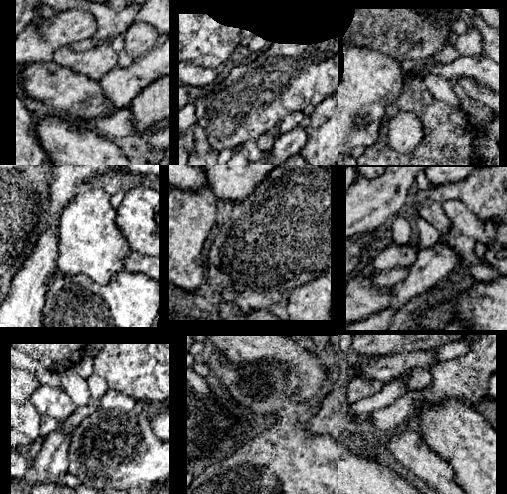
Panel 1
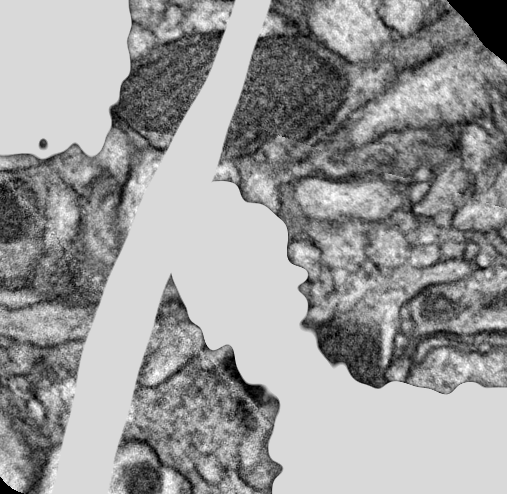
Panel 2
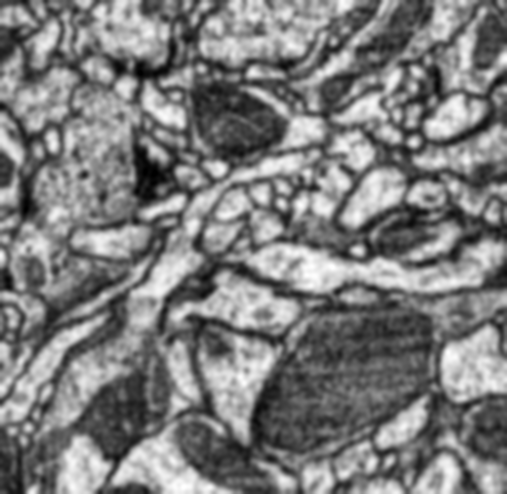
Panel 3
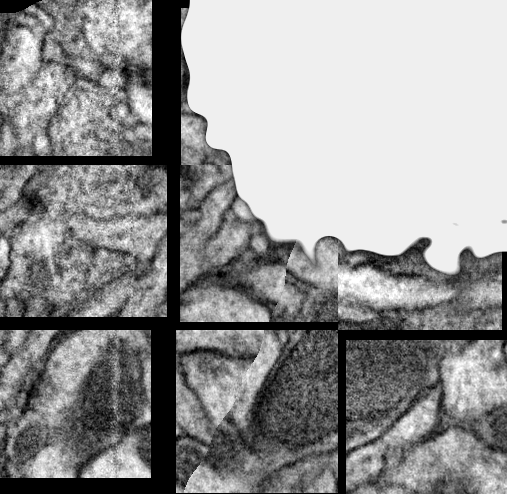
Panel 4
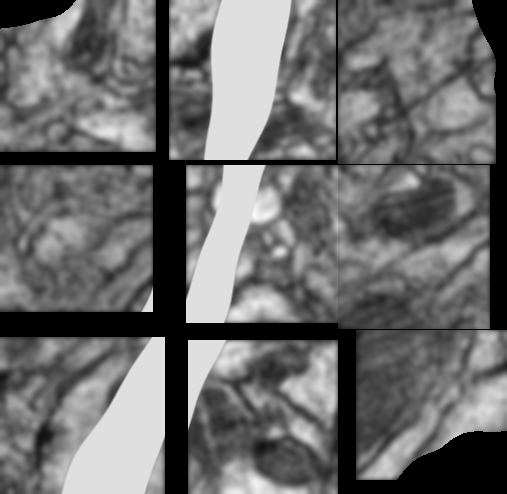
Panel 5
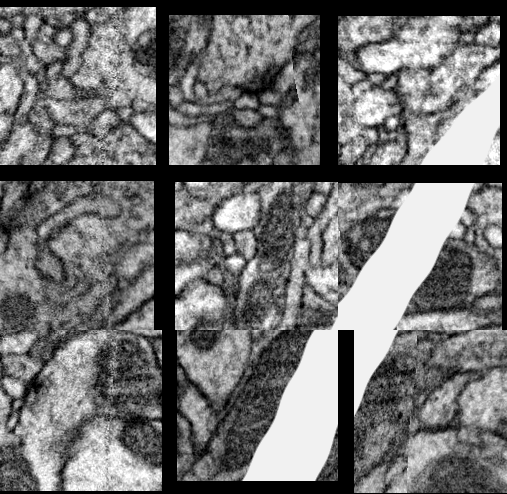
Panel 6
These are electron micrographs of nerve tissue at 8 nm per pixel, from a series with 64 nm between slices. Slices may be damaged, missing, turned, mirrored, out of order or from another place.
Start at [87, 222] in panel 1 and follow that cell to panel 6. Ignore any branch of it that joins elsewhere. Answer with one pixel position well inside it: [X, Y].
[490, 402]

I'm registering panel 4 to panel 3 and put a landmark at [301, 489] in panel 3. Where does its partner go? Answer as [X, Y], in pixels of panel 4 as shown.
[303, 483]

